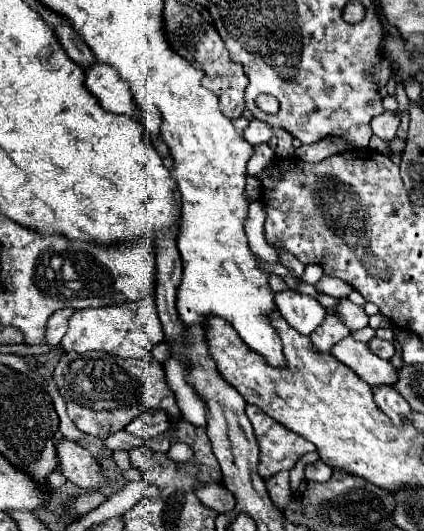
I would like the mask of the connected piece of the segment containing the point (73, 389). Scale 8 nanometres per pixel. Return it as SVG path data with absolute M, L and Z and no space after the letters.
M91 351L83 355L65 353L53 371L53 379L77 429L99 439L121 431L145 409L161 409L171 421L179 417L175 397L165 383L163 365L155 359L121 359L103 351Z

